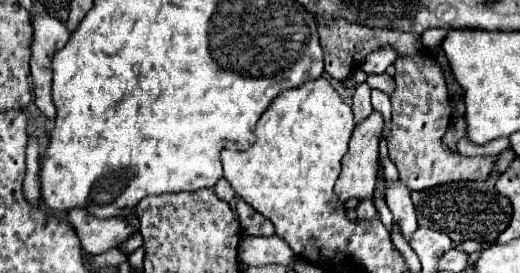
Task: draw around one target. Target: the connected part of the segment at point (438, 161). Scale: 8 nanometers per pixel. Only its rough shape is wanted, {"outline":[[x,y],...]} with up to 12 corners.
{"outline":[[396,59],[388,151],[408,189],[483,181],[497,156],[442,145],[440,65]]}

